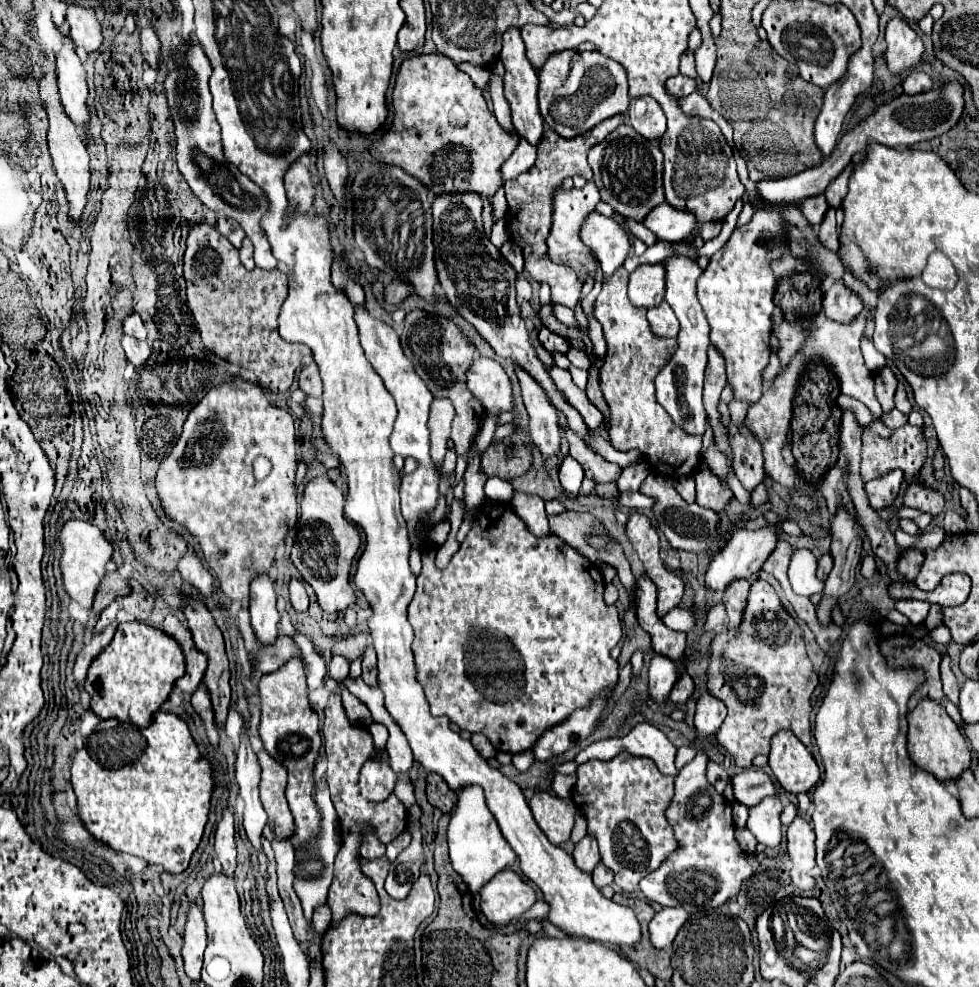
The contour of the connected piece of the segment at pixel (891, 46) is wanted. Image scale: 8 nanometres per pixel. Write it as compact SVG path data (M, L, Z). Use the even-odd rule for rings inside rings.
M893 17L887 23L885 41L887 41L885 59L891 73L903 73L921 61L923 41L907 25L905 19Z

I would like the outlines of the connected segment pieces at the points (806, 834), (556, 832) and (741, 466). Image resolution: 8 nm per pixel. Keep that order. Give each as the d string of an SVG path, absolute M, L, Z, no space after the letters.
M797 815L793 823L787 827L787 853L793 861L793 885L801 891L813 889L815 879L811 871L815 867L815 833L801 815Z
M541 791L533 795L529 807L533 811L537 825L551 843L561 845L571 837L577 815L577 809L571 799L561 799L547 791Z
M719 403L719 421L723 421L723 427L727 429L727 435L731 437L731 455L733 455L733 471L737 479L743 483L747 491L753 491L759 483L765 479L763 471L763 457L761 457L761 445L759 441L747 431L747 427L739 425L735 427L729 419L727 403Z

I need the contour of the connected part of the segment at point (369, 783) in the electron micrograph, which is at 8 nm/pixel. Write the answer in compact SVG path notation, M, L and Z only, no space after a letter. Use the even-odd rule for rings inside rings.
M371 757L367 759L367 763L363 763L359 775L359 791L367 801L371 803L385 801L393 793L395 785L397 785L397 775L379 757Z

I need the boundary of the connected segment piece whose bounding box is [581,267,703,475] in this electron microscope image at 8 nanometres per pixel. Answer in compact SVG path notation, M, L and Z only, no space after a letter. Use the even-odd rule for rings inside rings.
M619 267L611 279L603 281L603 289L601 289L601 275L599 275L595 279L593 291L581 301L581 307L589 319L589 337L595 347L595 357L605 357L605 363L599 369L599 385L611 409L611 429L609 429L611 445L619 451L627 451L627 449L641 451L647 463L661 475L683 475L685 463L687 463L687 475L693 475L695 469L699 467L703 437L695 437L679 429L671 421L669 413L657 403L655 397L655 377L673 357L677 349L677 341L653 337L645 319L645 309L633 307L629 303L627 271L623 267Z

